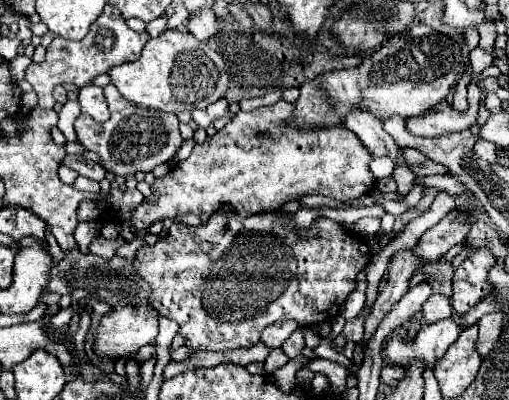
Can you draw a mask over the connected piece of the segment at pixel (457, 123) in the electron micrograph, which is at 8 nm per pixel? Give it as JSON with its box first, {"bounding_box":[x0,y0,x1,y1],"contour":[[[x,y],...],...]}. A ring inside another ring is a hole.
{"bounding_box":[405,83,481,137],"contour":[[[471,83],[469,85],[469,109],[467,111],[459,113],[449,105],[433,107],[421,115],[409,117],[405,121],[405,129],[413,135],[419,135],[419,137],[441,137],[447,133],[469,129],[471,125],[477,123],[479,99],[481,99],[481,89],[475,83]]]}

